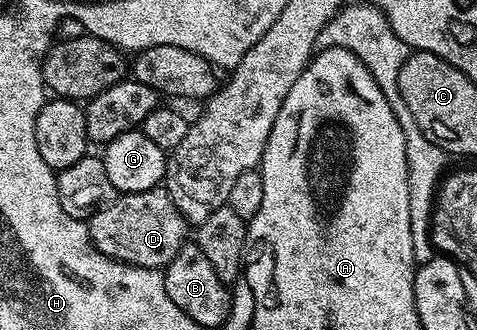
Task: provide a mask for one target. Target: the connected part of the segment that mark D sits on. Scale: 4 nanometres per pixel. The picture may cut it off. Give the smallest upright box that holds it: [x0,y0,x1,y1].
[87,186,190,267]

